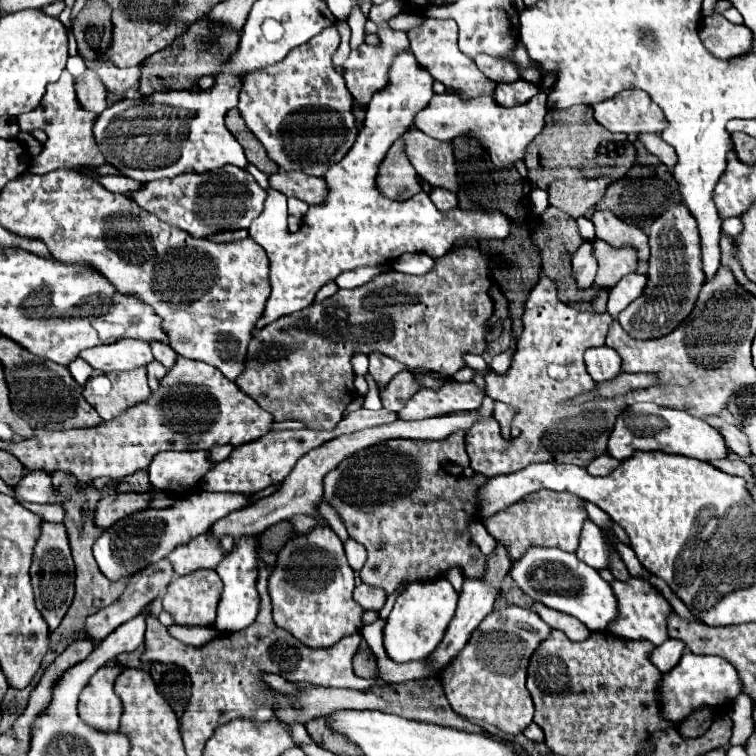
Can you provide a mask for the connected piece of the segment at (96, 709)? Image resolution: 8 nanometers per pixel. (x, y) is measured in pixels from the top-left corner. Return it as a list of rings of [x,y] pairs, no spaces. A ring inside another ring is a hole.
[[[102,666],[92,678],[90,684],[80,692],[78,716],[92,728],[104,732],[116,732],[118,720],[122,714],[120,698],[114,694],[114,678],[118,676],[120,666]]]

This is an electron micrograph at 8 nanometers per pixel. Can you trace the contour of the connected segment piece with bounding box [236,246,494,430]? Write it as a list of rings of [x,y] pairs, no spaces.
[[[470,246],[448,252],[448,256],[436,260],[434,270],[424,276],[410,276],[396,270],[382,272],[358,288],[338,290],[322,304],[312,304],[258,330],[254,336],[264,336],[264,364],[260,360],[260,340],[252,338],[244,372],[236,378],[236,384],[250,398],[258,400],[258,404],[270,412],[276,422],[298,420],[310,430],[332,430],[342,420],[352,396],[356,396],[356,388],[352,384],[352,358],[356,352],[382,352],[402,362],[408,370],[422,368],[428,372],[442,372],[446,376],[452,376],[464,368],[466,354],[482,356],[488,350],[488,320],[494,312],[494,302],[488,294],[490,282],[492,274],[486,256]]]

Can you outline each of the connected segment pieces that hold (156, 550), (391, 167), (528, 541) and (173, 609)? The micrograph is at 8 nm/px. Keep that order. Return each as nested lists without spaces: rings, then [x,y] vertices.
[[[194,492],[186,498],[176,500],[170,508],[158,510],[158,508],[146,508],[144,512],[136,512],[124,520],[118,520],[114,526],[106,528],[106,532],[96,540],[94,544],[94,558],[100,566],[100,570],[110,578],[118,580],[122,576],[132,576],[134,572],[156,564],[160,558],[164,558],[168,552],[172,552],[178,544],[186,544],[188,540],[208,532],[208,528],[228,516],[230,512],[236,512],[240,508],[246,508],[252,502],[252,496],[242,492]]]
[[[396,140],[388,150],[386,158],[382,160],[378,168],[376,184],[382,196],[390,200],[400,200],[400,202],[412,198],[422,190],[418,174],[404,154],[402,140]]]
[[[538,490],[534,494],[524,496],[524,500],[518,500],[510,508],[498,512],[496,516],[484,520],[484,526],[496,540],[506,544],[512,562],[518,560],[528,546],[556,546],[566,552],[576,552],[582,524],[588,518],[580,502],[582,500],[570,492]]]
[[[196,570],[186,576],[176,576],[168,592],[164,596],[164,610],[174,618],[176,624],[180,626],[212,626],[216,622],[216,608],[220,602],[220,592],[224,584],[216,570]]]

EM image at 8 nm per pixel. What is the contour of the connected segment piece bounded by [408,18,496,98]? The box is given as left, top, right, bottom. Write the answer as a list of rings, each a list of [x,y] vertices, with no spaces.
[[[426,18],[426,22],[418,28],[408,30],[410,38],[410,48],[416,54],[416,60],[420,66],[424,66],[432,78],[440,80],[446,88],[454,88],[470,98],[480,98],[480,96],[492,96],[496,90],[496,84],[492,84],[474,64],[472,58],[464,56],[458,50],[458,27],[453,20],[434,20]]]

